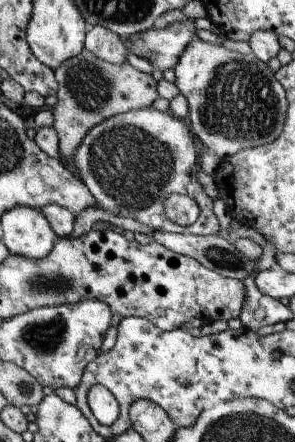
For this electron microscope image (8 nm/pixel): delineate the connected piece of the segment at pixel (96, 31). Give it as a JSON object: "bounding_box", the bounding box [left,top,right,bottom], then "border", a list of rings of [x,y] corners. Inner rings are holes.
{"bounding_box":[84,25,128,65],"border":[[[94,25],[86,33],[84,47],[92,51],[98,58],[121,65],[126,59],[128,51],[121,36],[102,25]]]}

